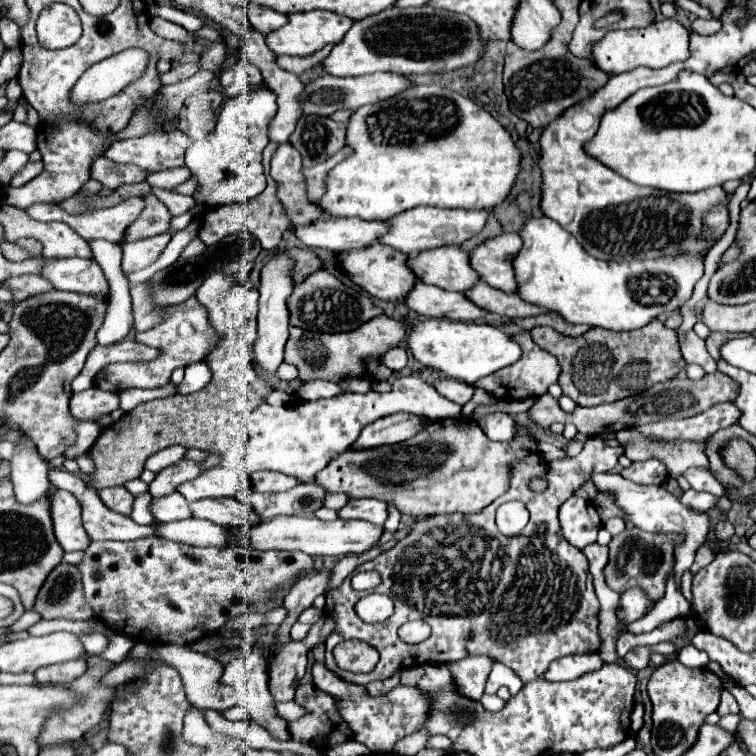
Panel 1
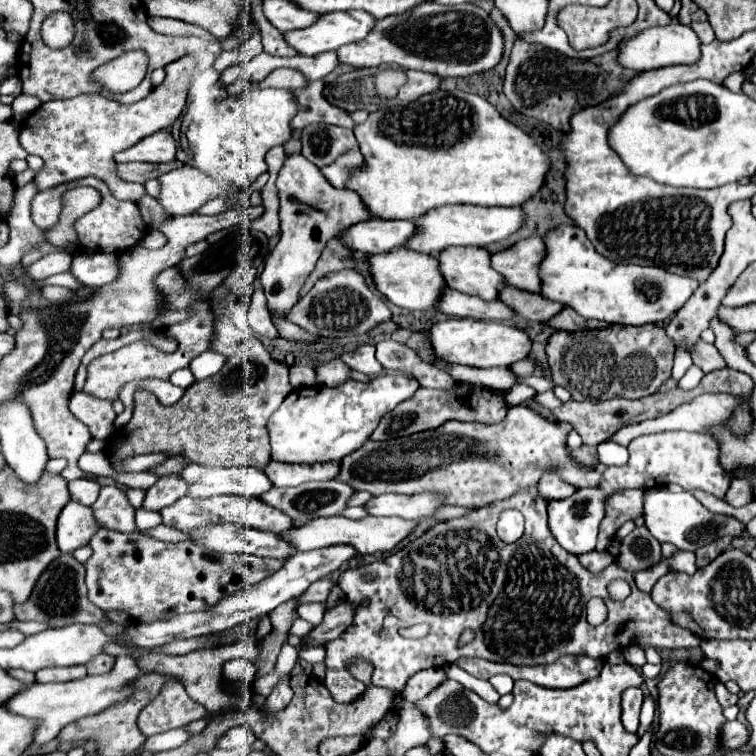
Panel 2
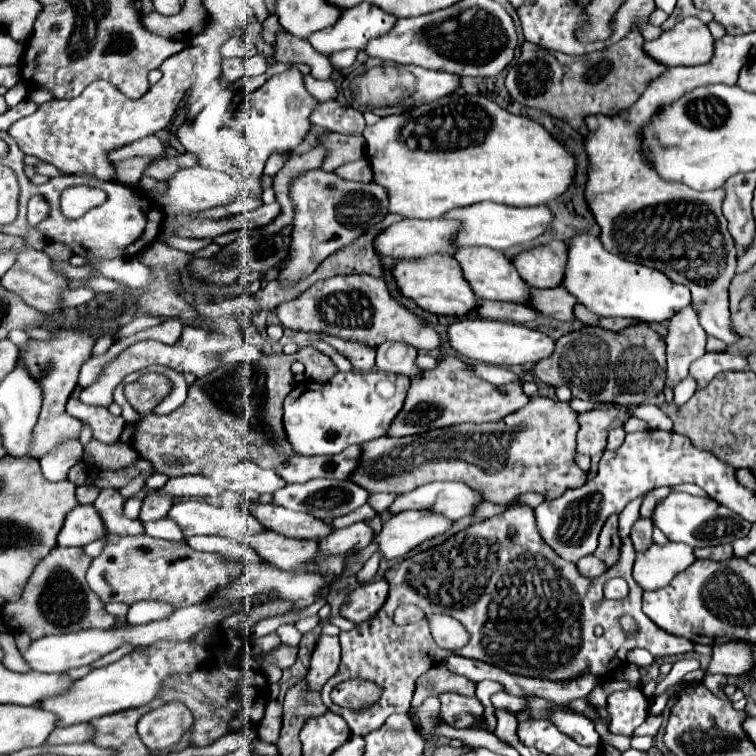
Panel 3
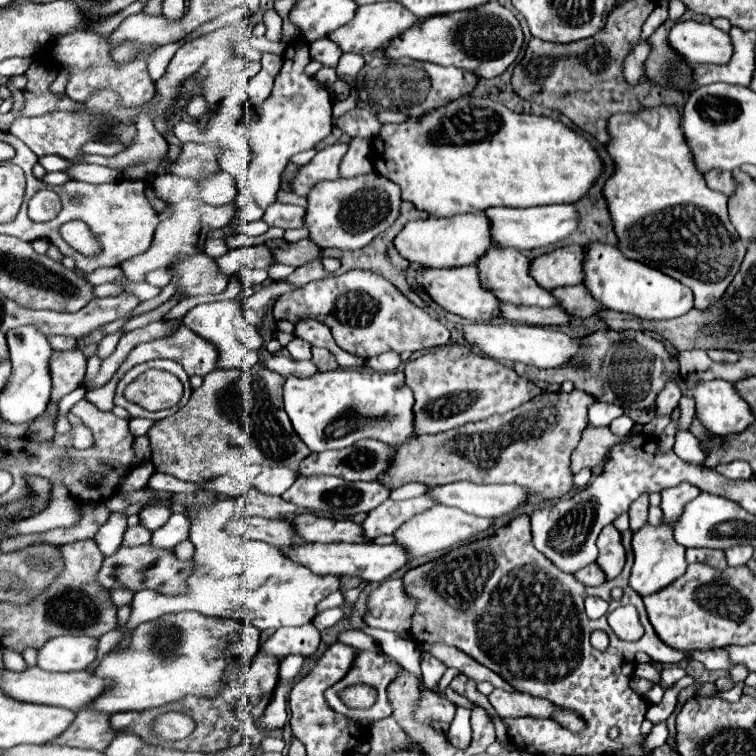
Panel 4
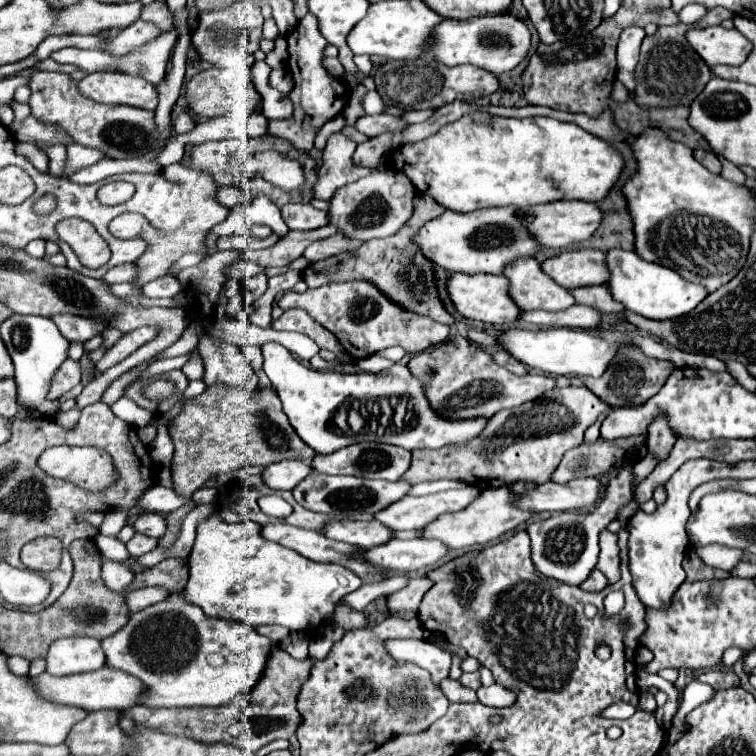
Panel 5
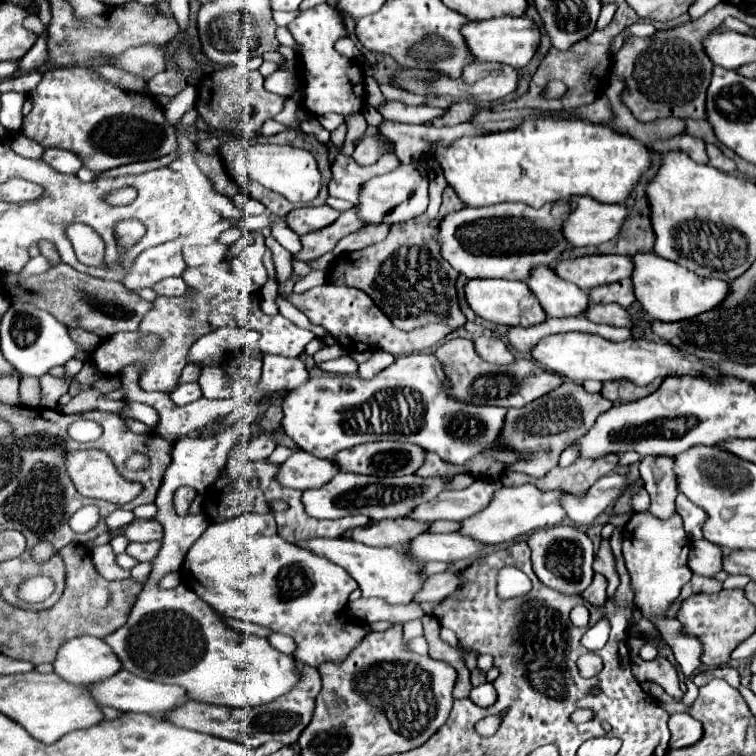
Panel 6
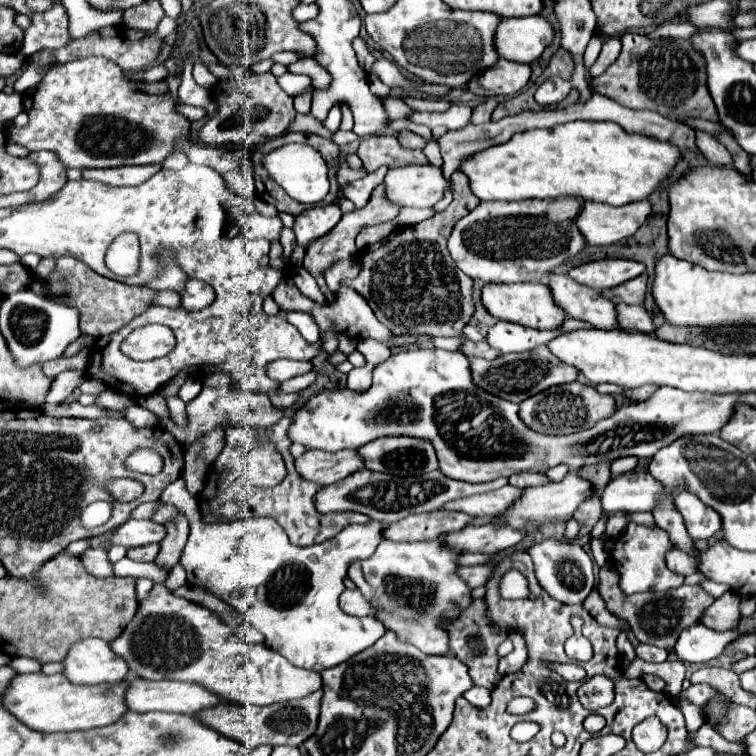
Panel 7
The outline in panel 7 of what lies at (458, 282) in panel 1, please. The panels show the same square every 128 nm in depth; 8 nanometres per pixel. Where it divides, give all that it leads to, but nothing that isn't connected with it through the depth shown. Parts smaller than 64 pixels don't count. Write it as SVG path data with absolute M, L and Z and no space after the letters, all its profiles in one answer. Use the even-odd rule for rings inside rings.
M550 274L548 286L552 288L556 304L564 308L564 312L570 318L588 322L600 330L620 330L618 318L616 318L616 304L600 292L586 288L564 274Z

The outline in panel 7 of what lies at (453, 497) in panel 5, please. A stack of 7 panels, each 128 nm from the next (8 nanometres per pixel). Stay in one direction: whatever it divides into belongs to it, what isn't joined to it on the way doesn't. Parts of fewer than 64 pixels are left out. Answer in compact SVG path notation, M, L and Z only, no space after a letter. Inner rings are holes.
M508 484L500 490L468 496L464 500L454 500L452 504L446 504L444 510L462 510L462 512L468 512L478 518L496 516L496 514L506 512L510 508L510 504L514 504L520 496L522 496L522 488Z

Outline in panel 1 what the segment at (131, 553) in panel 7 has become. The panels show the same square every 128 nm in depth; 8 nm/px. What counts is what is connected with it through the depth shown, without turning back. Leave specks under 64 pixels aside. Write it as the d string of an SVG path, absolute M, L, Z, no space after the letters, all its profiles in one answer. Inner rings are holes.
M104 488L104 490L98 490L98 496L100 500L104 502L106 508L118 512L118 514L124 514L124 516L130 516L132 512L132 502L134 502L134 496L124 488Z

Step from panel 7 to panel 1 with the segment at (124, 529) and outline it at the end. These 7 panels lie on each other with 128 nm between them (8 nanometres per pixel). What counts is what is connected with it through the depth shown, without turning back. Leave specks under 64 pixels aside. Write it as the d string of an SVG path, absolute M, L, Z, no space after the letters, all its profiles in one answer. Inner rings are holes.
M180 460L178 464L172 464L168 466L166 470L158 472L156 478L150 482L148 486L148 492L152 498L162 498L162 496L168 496L172 492L176 492L176 488L188 480L194 480L198 474L202 472L200 464L198 462L186 462L186 460Z

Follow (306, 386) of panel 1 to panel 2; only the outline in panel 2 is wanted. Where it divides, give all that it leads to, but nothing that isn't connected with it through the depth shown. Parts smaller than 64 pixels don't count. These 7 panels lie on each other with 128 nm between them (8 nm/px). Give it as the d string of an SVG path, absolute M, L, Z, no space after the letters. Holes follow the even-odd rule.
M294 364L290 368L290 384L294 388L298 388L298 386L316 386L314 370L306 364Z

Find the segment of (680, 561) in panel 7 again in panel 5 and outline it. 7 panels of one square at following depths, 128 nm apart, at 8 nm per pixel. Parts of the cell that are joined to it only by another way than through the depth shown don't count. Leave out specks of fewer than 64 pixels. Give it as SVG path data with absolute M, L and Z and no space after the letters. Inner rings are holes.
M708 544L708 546L694 546L694 552L700 556L700 560L706 566L720 568L720 570L732 570L740 560L742 552L724 544Z

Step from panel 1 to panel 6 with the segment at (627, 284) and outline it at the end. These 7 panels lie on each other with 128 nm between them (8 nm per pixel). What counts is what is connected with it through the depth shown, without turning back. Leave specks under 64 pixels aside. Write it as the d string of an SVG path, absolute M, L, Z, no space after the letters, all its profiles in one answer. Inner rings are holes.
M636 254L636 256L632 256L632 262L636 264L636 272L632 274L636 300L642 304L642 308L652 318L662 320L662 322L688 320L702 312L714 310L730 294L730 286L726 280L700 278L698 274L690 272L688 268L682 268L680 264L676 264L672 260L664 260L656 254Z

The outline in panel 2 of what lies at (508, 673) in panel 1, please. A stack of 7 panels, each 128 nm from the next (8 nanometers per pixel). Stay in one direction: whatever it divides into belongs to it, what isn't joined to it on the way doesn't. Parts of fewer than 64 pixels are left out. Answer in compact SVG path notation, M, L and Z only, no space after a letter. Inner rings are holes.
M496 674L488 682L498 690L498 694L510 694L512 686L514 686L514 680L510 676L506 676L506 674Z

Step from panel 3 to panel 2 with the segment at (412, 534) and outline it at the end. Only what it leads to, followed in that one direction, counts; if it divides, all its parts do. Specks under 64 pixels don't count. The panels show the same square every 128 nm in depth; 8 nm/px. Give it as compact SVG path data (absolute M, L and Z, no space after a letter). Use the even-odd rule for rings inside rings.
M332 516L332 518L320 518L312 520L308 524L302 524L296 528L296 532L282 532L286 540L292 540L296 544L296 550L316 550L326 548L328 544L352 544L358 554L390 554L408 534L412 534L418 526L418 520L404 520L398 516L392 518L374 518L368 516L364 520L348 520L344 516Z

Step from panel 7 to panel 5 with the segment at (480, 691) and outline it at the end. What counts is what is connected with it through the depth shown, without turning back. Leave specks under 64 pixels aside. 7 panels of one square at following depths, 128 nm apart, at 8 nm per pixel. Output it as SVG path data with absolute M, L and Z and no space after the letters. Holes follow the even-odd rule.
M500 684L480 686L476 690L476 696L484 706L496 706L496 708L506 708L508 704L512 704L512 700L516 700L516 696L512 696L512 692L508 692L508 688L502 688Z

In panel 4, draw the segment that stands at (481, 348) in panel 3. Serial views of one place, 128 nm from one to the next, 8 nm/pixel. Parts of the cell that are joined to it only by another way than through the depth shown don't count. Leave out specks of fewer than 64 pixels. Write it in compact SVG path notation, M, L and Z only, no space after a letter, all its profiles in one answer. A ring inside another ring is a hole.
M466 324L464 336L468 342L478 346L484 354L492 356L494 360L504 362L524 362L536 368L562 368L566 366L578 352L580 342L574 336L568 336L562 330L550 330L544 326L528 326L528 324Z

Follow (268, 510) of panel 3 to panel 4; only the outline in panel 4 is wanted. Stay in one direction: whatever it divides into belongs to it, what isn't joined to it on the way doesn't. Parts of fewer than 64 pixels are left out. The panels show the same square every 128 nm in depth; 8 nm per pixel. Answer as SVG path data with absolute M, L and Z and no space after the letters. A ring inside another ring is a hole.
M300 516L300 520L288 522L306 542L366 542L362 526L354 520Z

